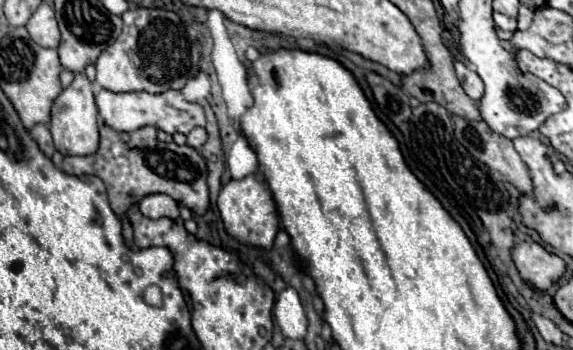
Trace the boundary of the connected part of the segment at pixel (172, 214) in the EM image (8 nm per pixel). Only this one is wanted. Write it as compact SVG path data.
M148 194L140 200L140 212L148 218L178 218L178 206L168 194Z

